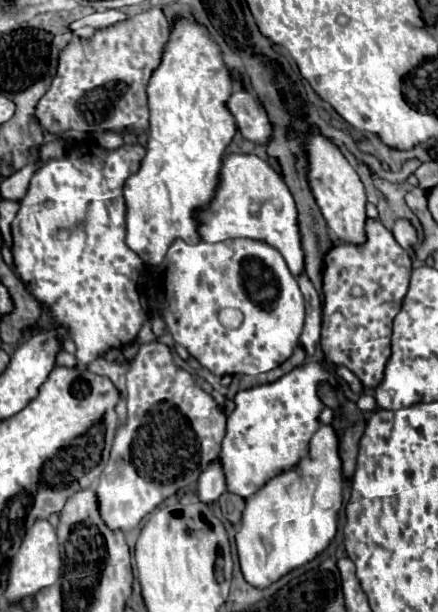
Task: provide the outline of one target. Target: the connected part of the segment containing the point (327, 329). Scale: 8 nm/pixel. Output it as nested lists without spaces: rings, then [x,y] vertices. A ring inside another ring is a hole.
[[[367,219],[365,233],[367,233],[367,239],[363,245],[339,243],[327,251],[327,257],[323,257],[323,261],[325,261],[325,269],[323,269],[325,303],[323,303],[323,323],[321,323],[319,345],[331,363],[351,369],[367,389],[375,389],[383,379],[385,365],[391,357],[391,331],[393,331],[391,325],[393,325],[395,315],[401,309],[413,267],[411,267],[409,253],[395,241],[393,233],[389,229],[385,229],[385,225],[379,219],[375,219],[375,221]]]

